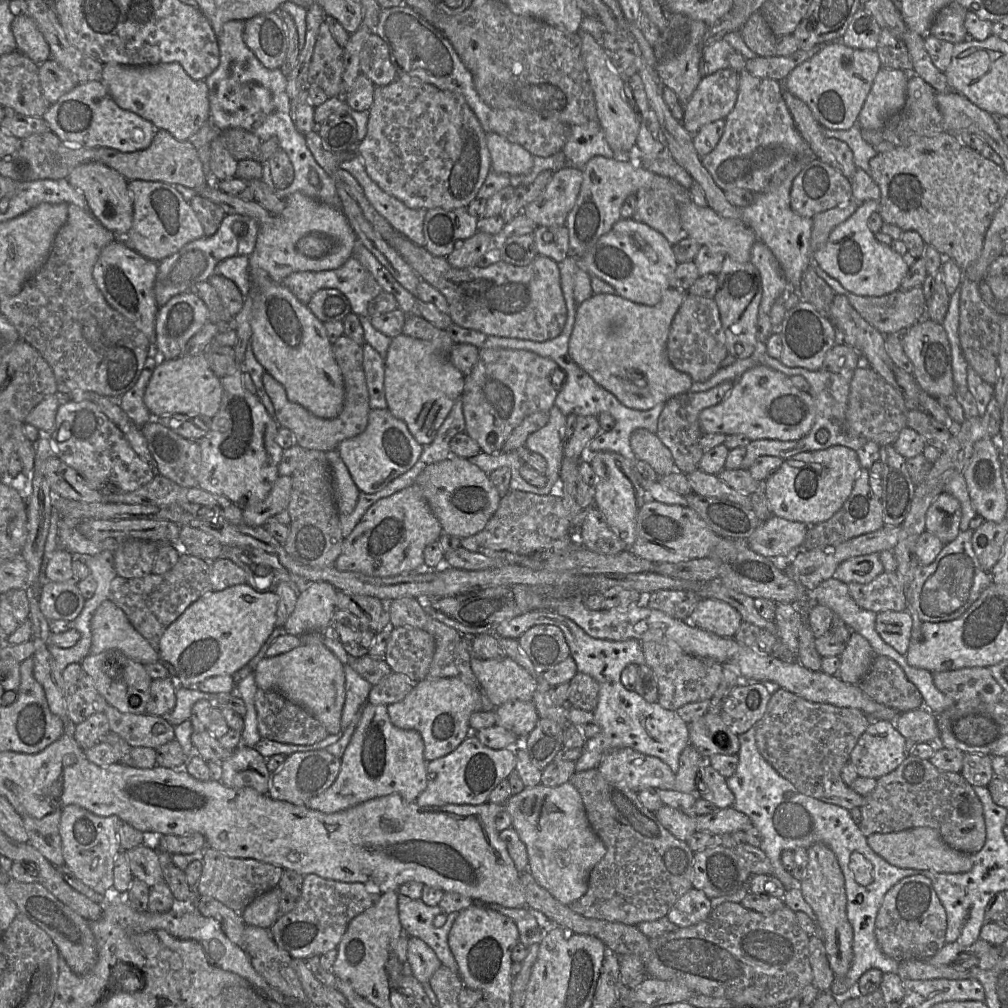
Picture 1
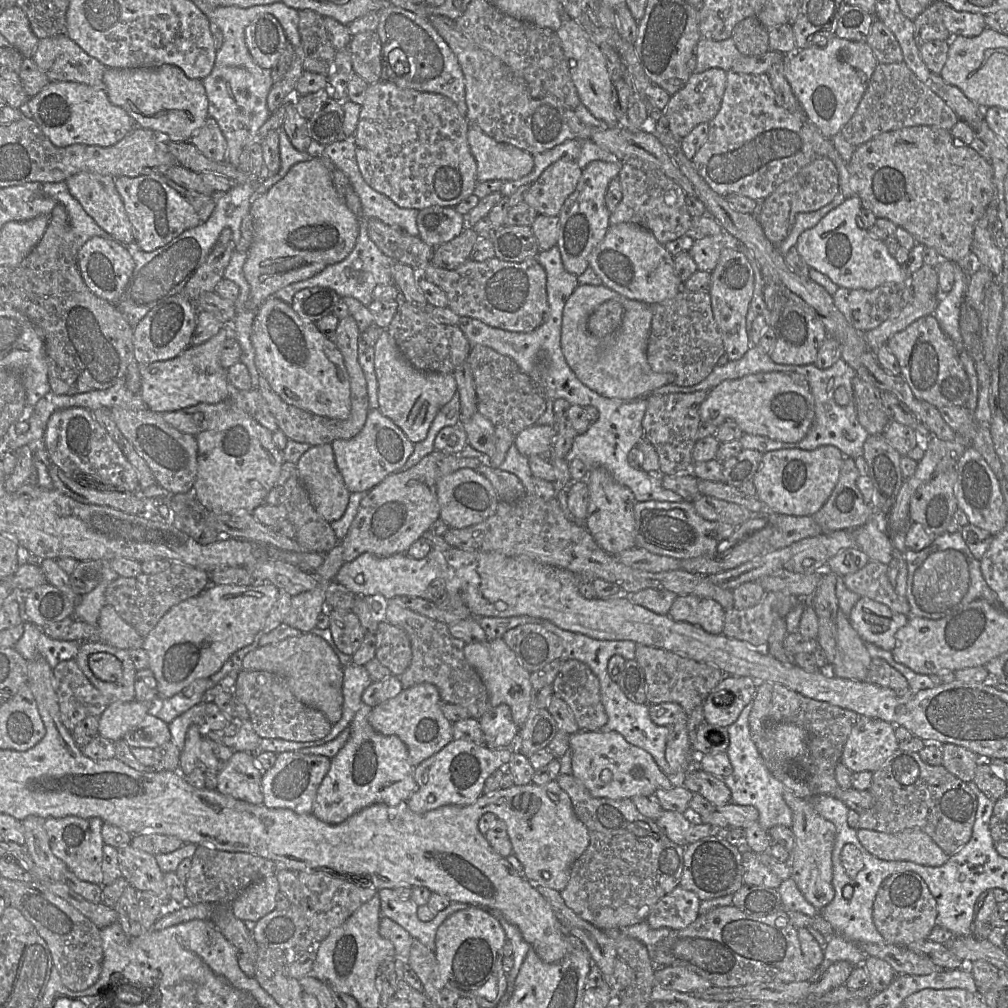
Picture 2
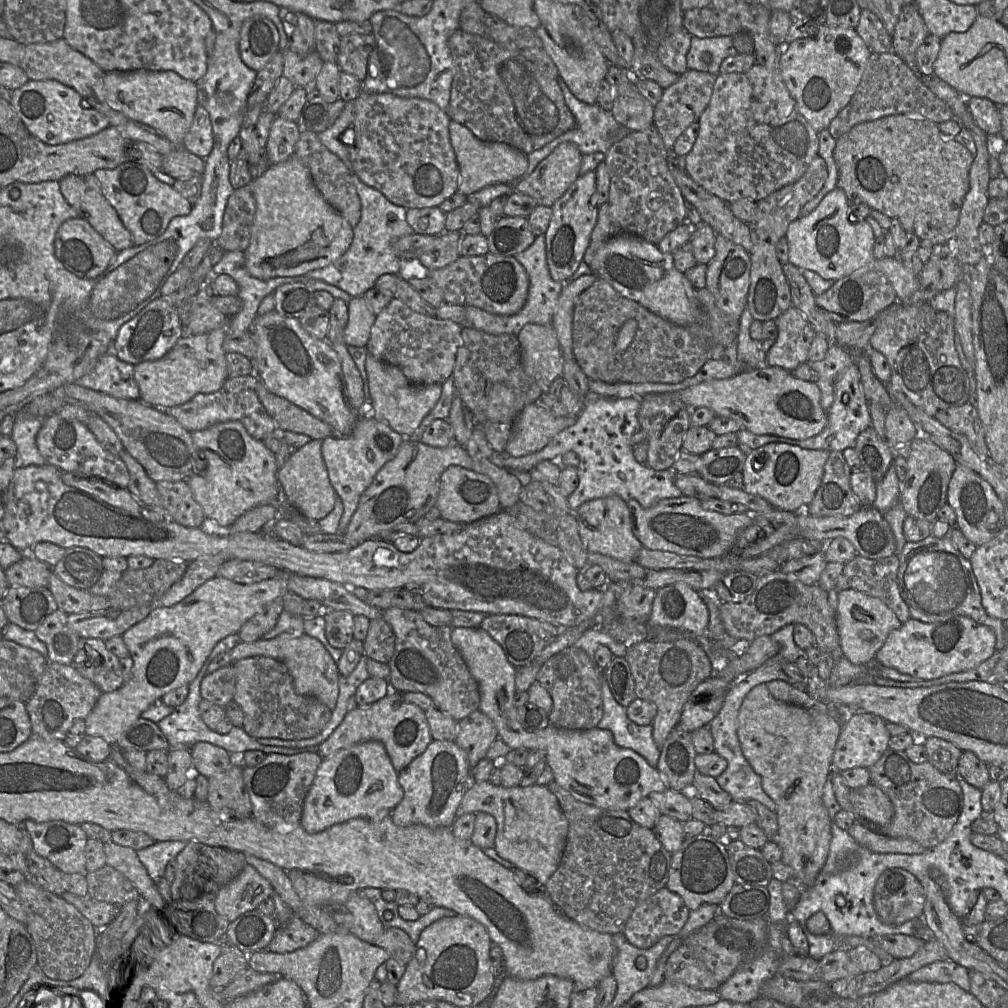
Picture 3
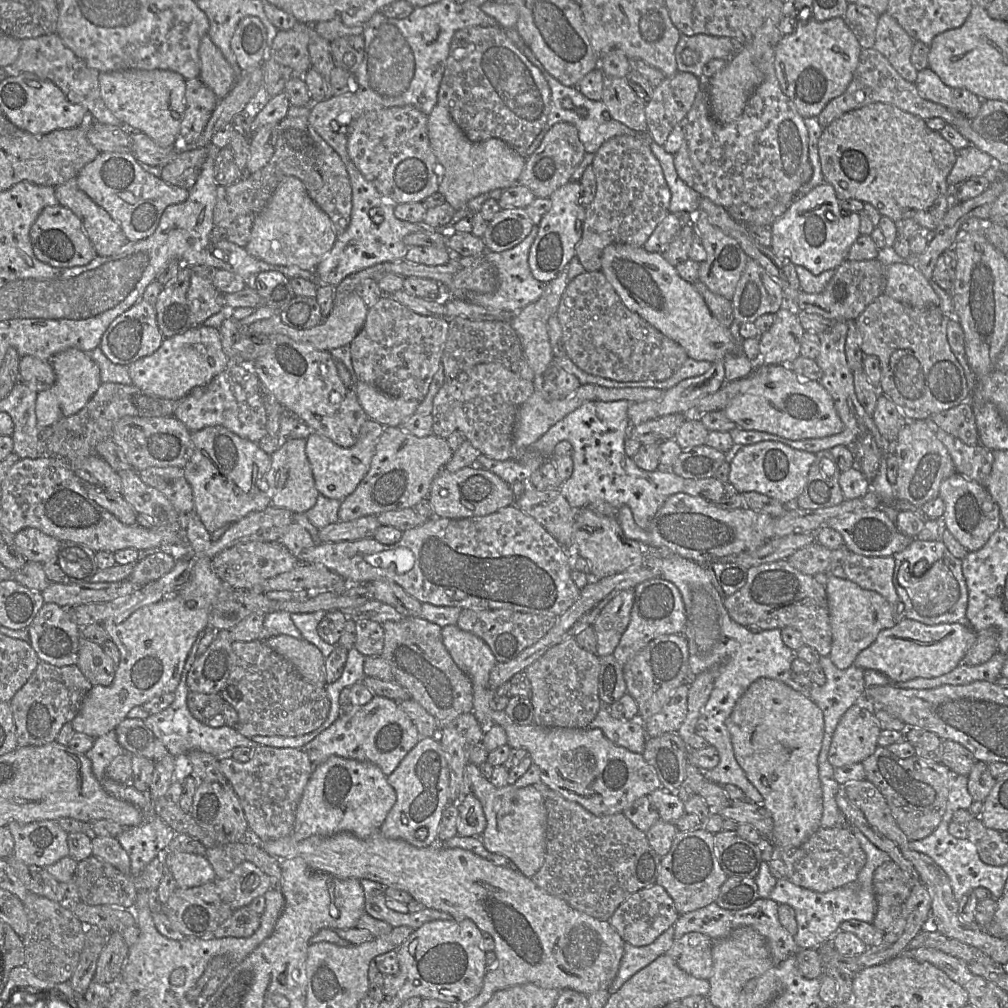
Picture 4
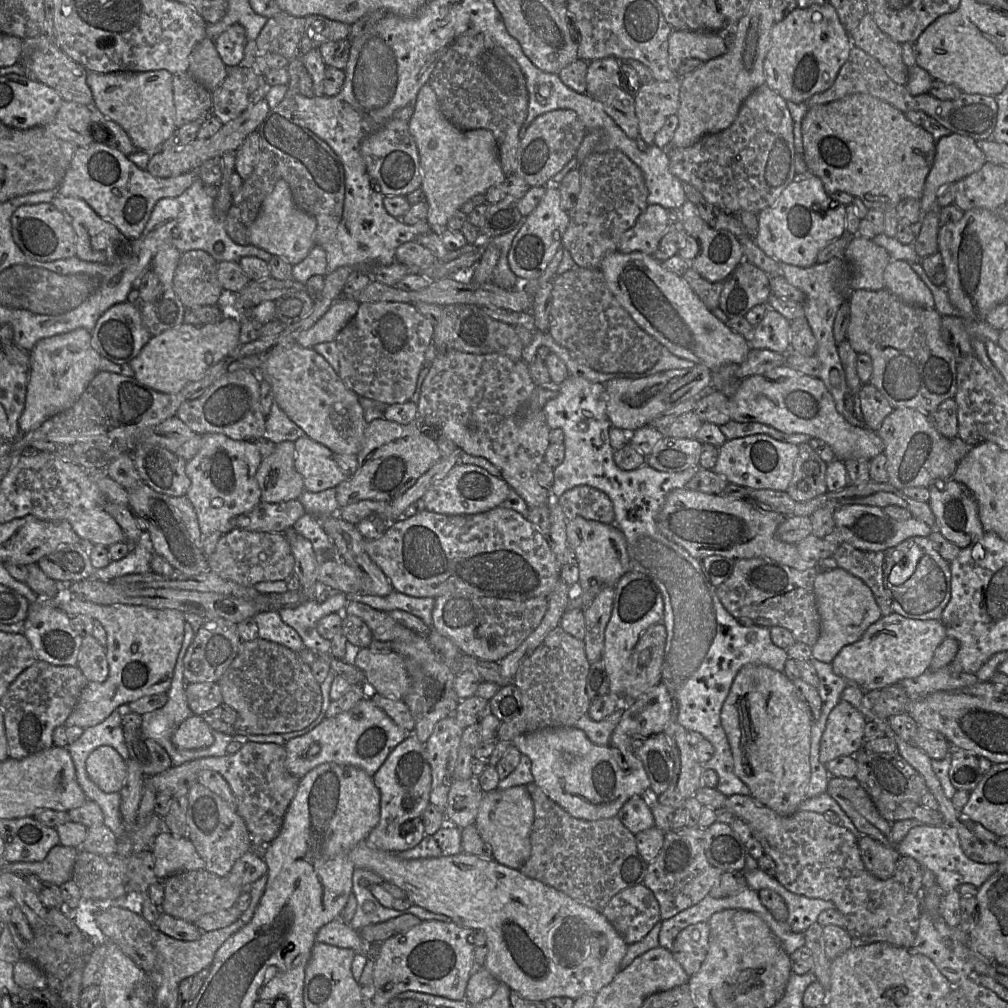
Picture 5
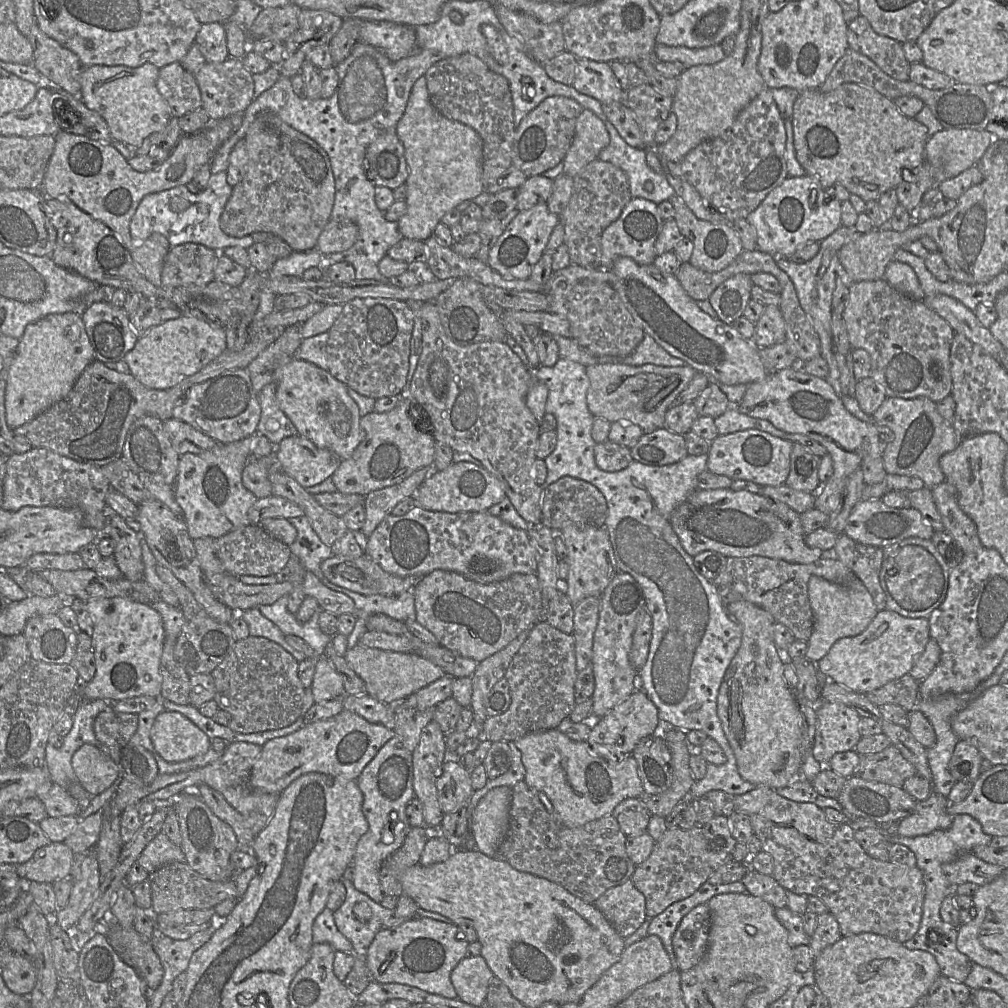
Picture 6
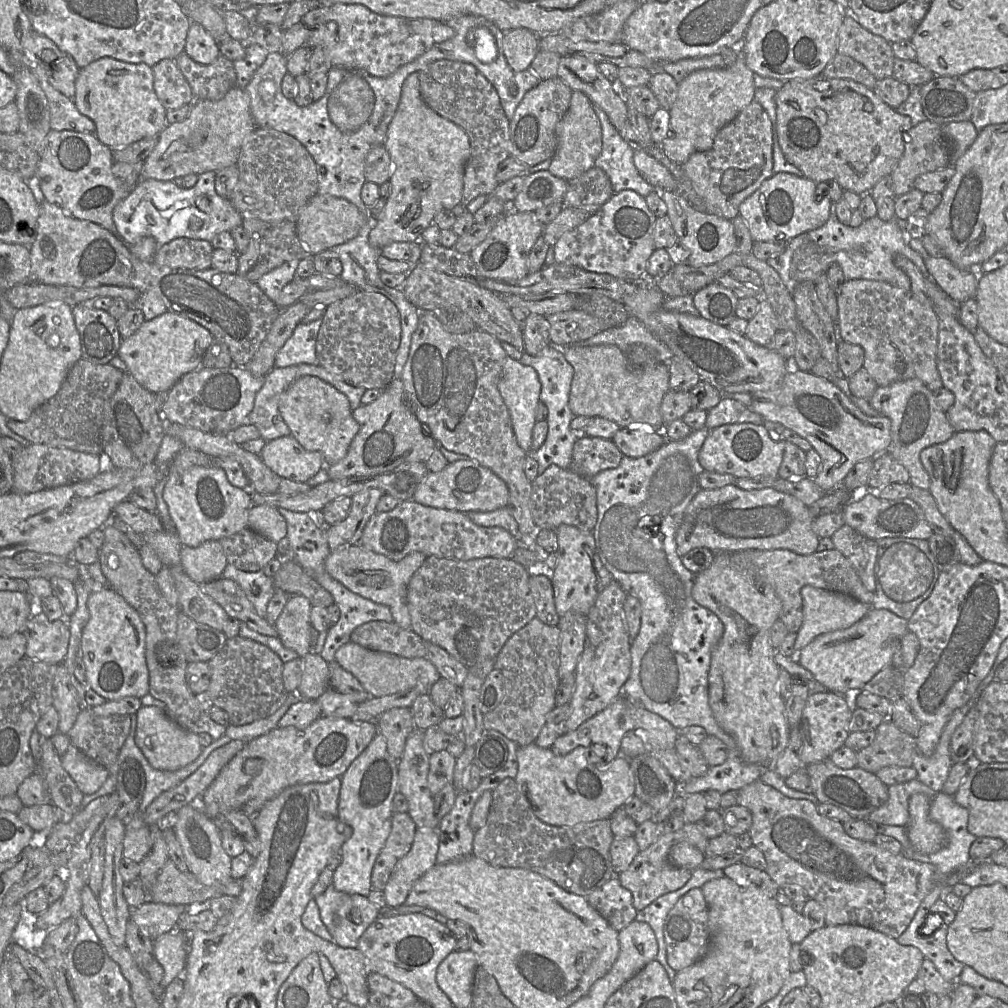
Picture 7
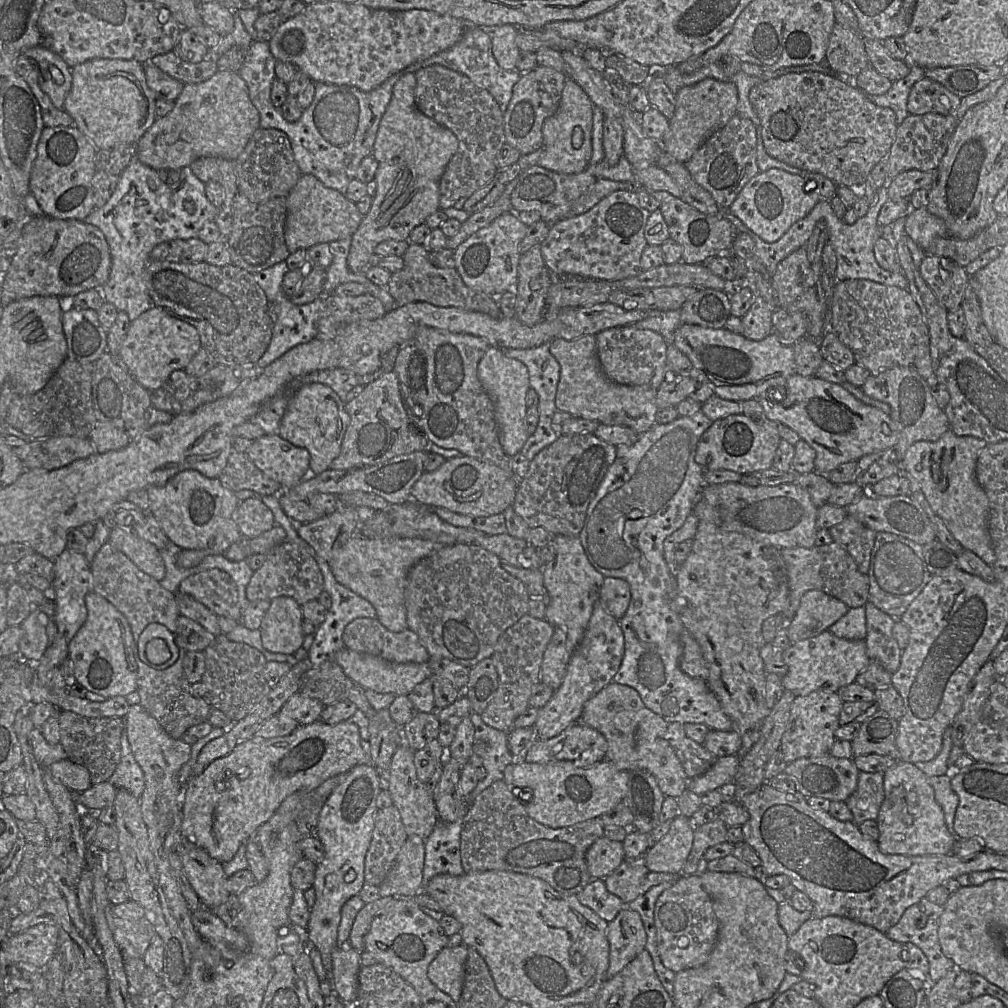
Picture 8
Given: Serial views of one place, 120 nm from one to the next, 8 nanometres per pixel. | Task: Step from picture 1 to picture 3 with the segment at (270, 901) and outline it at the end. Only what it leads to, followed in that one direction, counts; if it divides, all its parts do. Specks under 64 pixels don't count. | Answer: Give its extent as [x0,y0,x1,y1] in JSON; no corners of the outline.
[216,865,274,922]

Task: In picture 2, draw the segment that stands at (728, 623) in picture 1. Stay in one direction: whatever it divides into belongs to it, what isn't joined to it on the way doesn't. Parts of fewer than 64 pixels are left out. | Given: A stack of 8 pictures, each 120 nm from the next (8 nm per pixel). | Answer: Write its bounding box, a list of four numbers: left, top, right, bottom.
[668,595,725,635]

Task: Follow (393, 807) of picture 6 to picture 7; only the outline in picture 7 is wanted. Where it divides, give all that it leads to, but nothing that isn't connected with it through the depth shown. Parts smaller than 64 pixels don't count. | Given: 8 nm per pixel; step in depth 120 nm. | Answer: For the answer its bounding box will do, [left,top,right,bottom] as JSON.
[332,733,398,897]

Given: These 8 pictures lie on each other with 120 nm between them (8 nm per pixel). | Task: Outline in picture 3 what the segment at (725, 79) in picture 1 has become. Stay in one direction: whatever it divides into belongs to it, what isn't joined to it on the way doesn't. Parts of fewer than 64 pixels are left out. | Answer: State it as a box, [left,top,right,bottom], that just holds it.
[653,69,716,150]

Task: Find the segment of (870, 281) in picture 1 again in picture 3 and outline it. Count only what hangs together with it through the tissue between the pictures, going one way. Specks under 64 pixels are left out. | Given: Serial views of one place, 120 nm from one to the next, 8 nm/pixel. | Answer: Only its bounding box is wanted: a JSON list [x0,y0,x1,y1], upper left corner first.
[785,187,920,304]

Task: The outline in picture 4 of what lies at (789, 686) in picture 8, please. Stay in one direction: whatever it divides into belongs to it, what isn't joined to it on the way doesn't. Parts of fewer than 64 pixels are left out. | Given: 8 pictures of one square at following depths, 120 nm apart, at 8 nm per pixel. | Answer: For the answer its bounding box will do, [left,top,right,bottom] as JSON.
[853,617,977,683]

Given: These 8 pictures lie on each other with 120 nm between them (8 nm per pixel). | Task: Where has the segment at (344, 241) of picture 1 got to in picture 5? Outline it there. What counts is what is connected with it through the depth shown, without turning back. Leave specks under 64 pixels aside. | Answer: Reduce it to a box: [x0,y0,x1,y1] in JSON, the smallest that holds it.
[249,180,316,265]

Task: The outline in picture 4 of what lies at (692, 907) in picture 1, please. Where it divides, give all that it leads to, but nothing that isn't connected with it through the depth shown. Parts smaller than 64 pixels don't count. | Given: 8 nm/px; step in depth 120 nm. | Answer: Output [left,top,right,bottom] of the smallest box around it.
[608,885,679,947]

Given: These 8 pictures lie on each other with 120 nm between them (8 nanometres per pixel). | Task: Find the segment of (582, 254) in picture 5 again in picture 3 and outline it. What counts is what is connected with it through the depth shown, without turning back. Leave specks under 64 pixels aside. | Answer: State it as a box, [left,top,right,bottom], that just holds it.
[583,124,686,265]

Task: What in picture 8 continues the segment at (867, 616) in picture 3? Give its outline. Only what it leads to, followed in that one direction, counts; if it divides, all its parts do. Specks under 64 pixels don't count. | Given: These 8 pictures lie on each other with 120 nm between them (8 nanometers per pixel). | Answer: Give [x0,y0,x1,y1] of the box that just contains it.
[786,591,849,643]

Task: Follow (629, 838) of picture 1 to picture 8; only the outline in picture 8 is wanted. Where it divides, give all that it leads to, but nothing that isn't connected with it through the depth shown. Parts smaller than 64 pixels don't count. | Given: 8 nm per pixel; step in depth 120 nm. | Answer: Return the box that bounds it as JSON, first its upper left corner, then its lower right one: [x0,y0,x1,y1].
[460,780,604,895]

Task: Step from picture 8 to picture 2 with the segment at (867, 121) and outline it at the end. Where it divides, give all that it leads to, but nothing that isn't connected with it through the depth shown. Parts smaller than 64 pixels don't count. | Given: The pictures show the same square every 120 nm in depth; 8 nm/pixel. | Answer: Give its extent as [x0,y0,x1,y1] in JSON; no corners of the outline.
[847,127,996,274]

